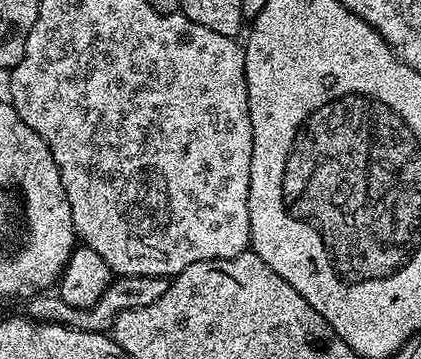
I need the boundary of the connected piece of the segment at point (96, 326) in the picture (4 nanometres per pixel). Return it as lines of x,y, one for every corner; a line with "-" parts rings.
116,276
108,289
94,302
94,306
70,306
62,302
58,294
36,294
31,297
27,315
37,324
66,324
83,332
111,333
118,314
126,314
126,310
142,310
142,306
150,306
150,302
158,302
162,294
166,294
170,280
166,276

